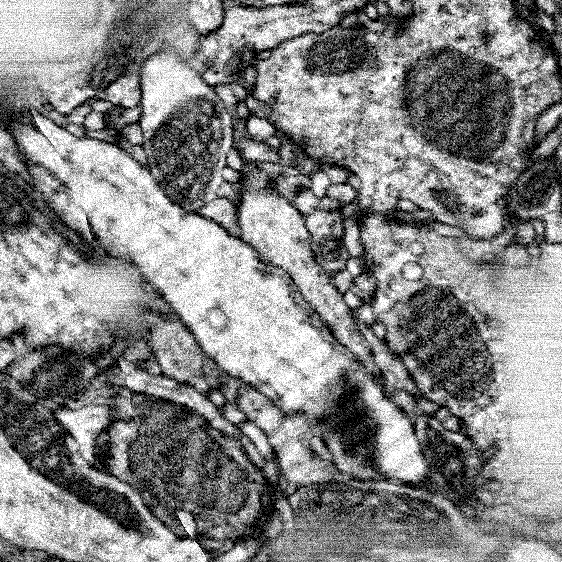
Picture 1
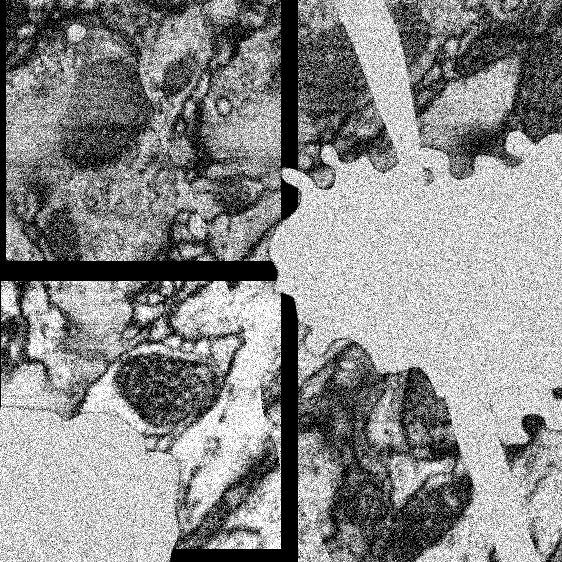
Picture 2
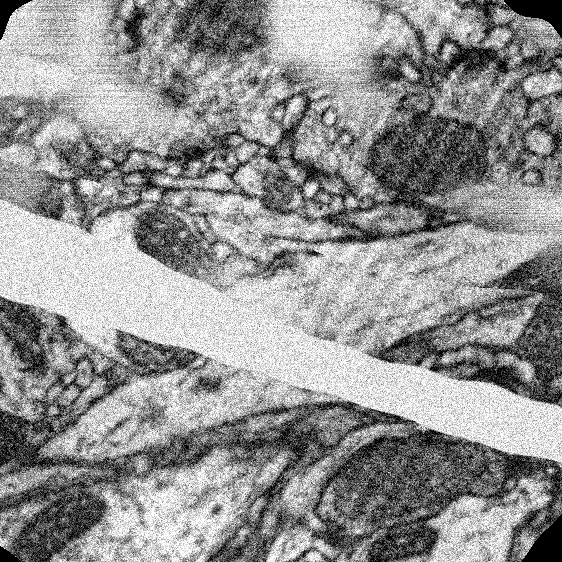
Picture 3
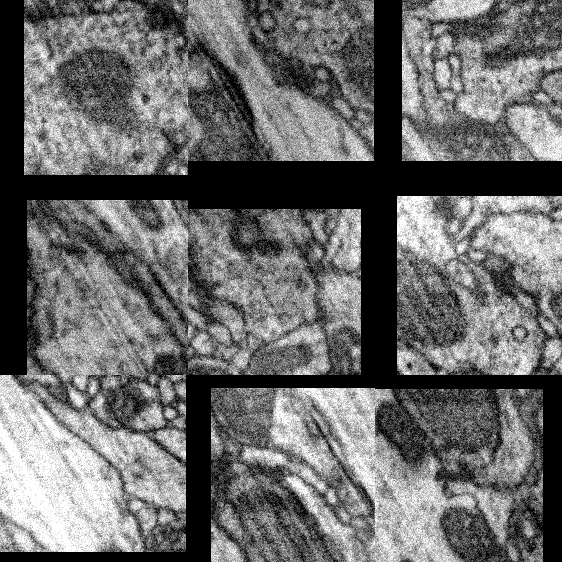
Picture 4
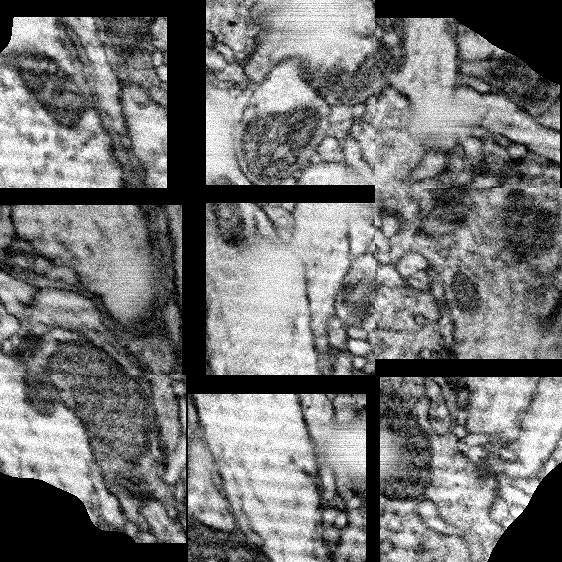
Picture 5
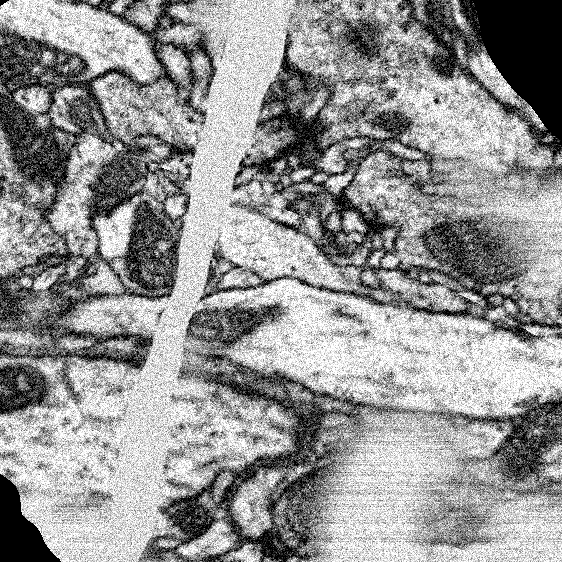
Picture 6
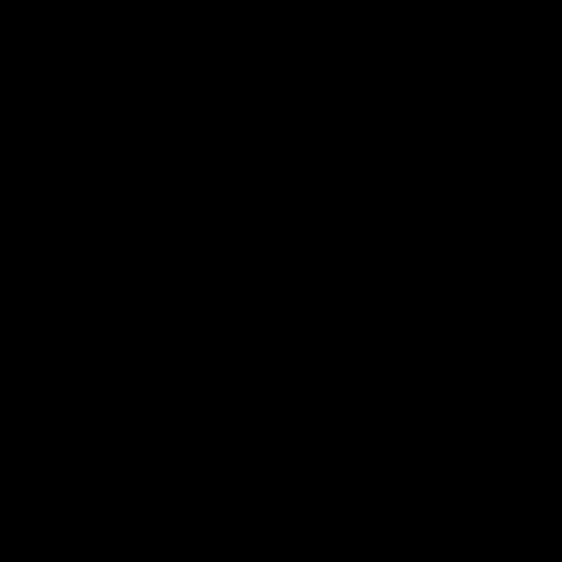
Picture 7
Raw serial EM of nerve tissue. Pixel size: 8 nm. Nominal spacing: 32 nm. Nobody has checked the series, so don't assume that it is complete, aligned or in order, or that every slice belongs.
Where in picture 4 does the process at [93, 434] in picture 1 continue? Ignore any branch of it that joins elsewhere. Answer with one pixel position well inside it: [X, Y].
[496, 505]

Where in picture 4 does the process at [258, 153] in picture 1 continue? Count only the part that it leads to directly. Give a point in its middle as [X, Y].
[201, 343]

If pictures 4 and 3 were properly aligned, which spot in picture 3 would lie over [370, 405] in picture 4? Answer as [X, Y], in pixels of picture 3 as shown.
[408, 264]

